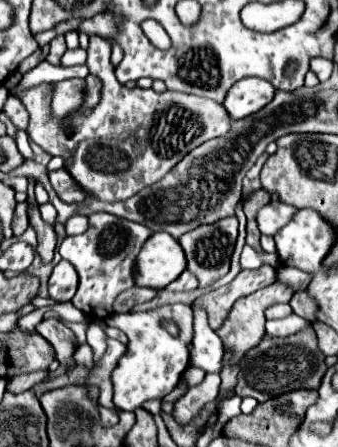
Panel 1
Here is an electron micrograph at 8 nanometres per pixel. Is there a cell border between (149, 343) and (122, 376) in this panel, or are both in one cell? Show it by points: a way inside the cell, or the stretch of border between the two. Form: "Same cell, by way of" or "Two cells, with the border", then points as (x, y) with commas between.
Same cell, by way of (140, 357)

